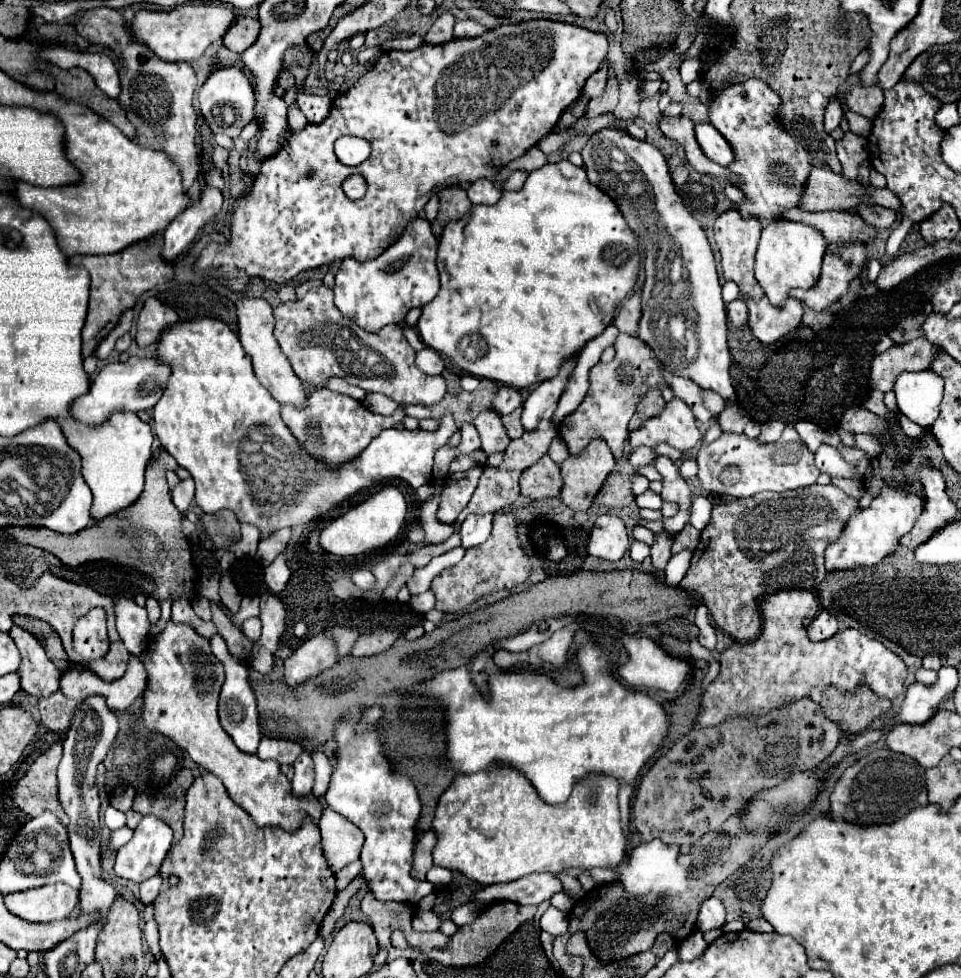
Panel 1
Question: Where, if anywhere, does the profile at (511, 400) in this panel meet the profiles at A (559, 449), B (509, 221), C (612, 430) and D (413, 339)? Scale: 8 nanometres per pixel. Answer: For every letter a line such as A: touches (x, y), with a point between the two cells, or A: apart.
A: apart
B: touches (514, 386)
C: apart
D: apart

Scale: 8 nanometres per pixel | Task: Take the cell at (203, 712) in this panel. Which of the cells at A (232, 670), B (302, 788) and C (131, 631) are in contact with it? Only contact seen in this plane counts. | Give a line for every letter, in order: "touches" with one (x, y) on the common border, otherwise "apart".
A: touches (218, 703)
B: touches (297, 796)
C: touches (144, 647)

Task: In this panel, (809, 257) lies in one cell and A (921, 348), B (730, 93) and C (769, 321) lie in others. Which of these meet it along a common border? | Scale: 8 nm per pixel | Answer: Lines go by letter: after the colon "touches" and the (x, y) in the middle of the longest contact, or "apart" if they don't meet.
A: apart
B: touches (770, 220)
C: touches (774, 302)

